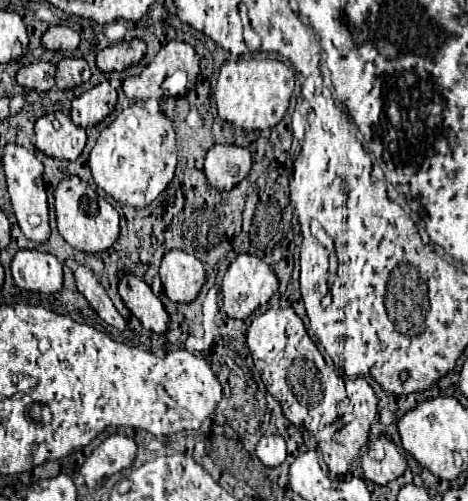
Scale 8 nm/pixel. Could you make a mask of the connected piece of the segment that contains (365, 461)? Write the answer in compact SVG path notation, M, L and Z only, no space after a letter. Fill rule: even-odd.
M381 437L381 441L383 441L383 447L385 447L385 457L381 461L371 459L367 453L361 455L363 475L377 485L385 485L385 483L401 477L403 471L407 469L407 461L405 461L403 453L397 451L395 443L385 439L385 437Z

